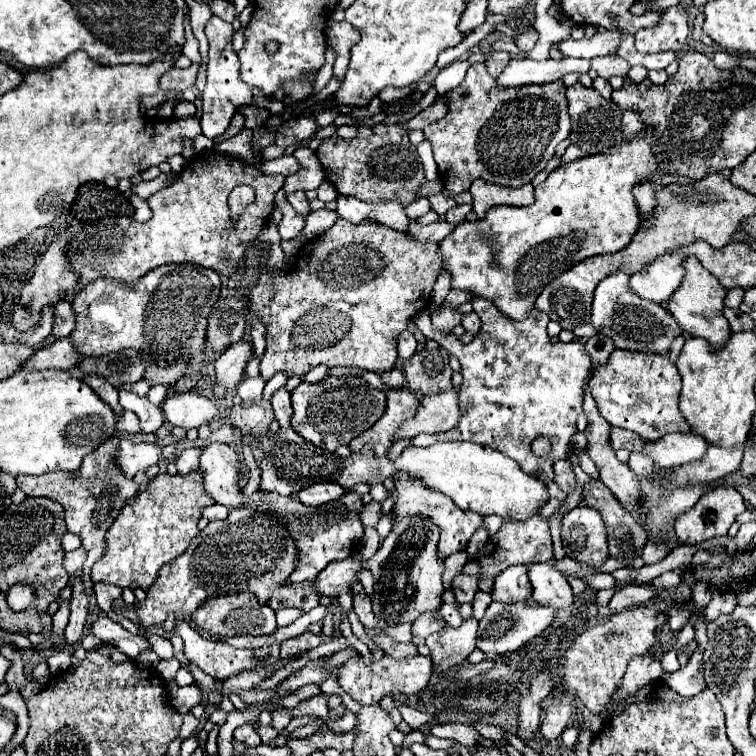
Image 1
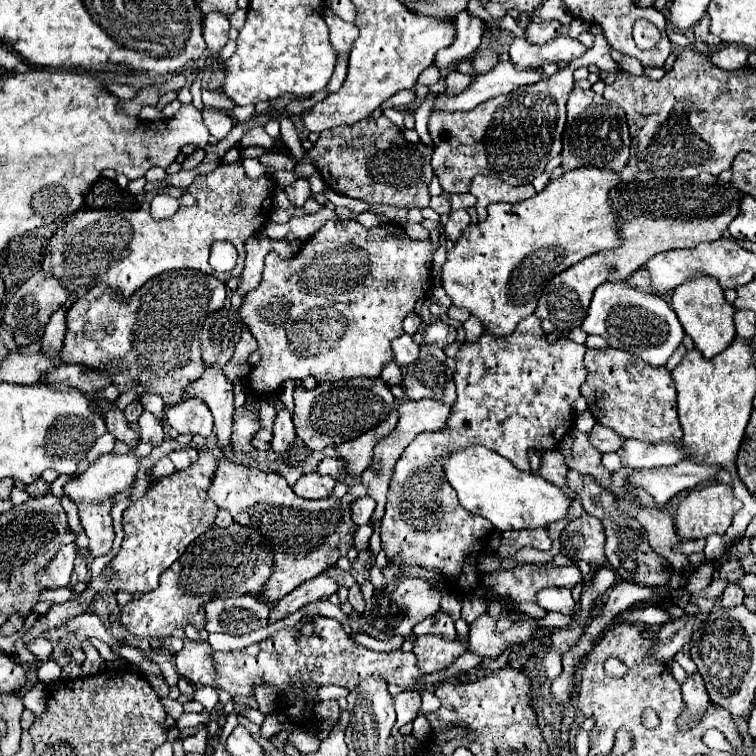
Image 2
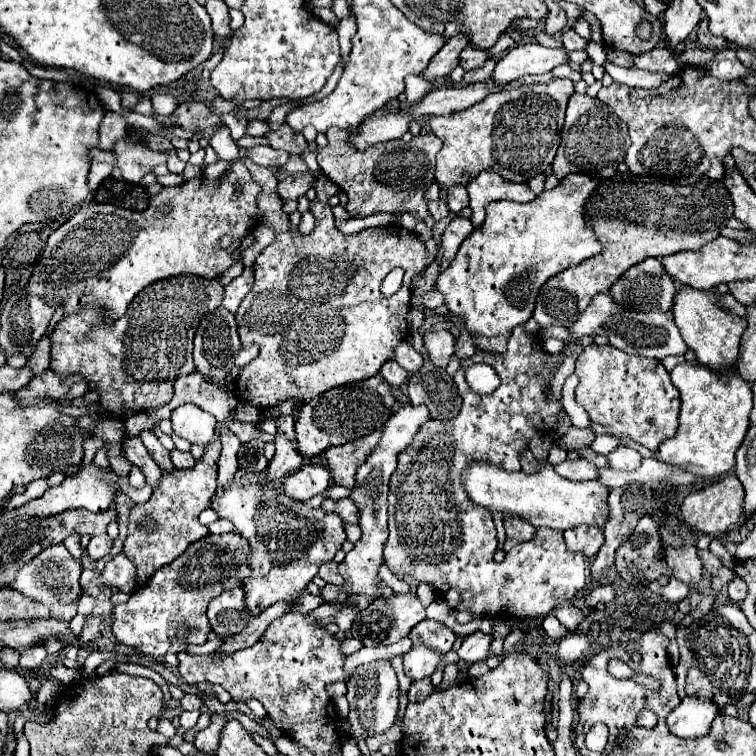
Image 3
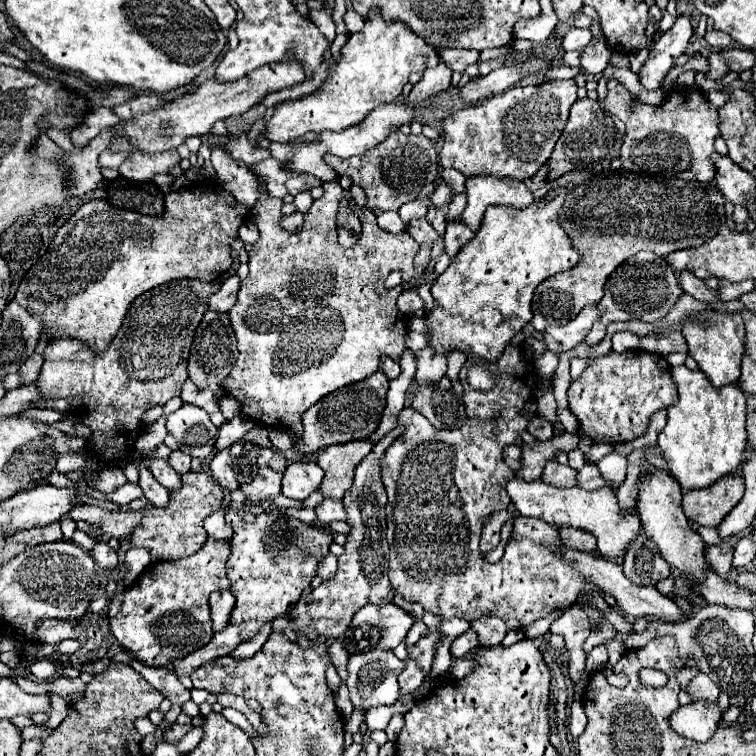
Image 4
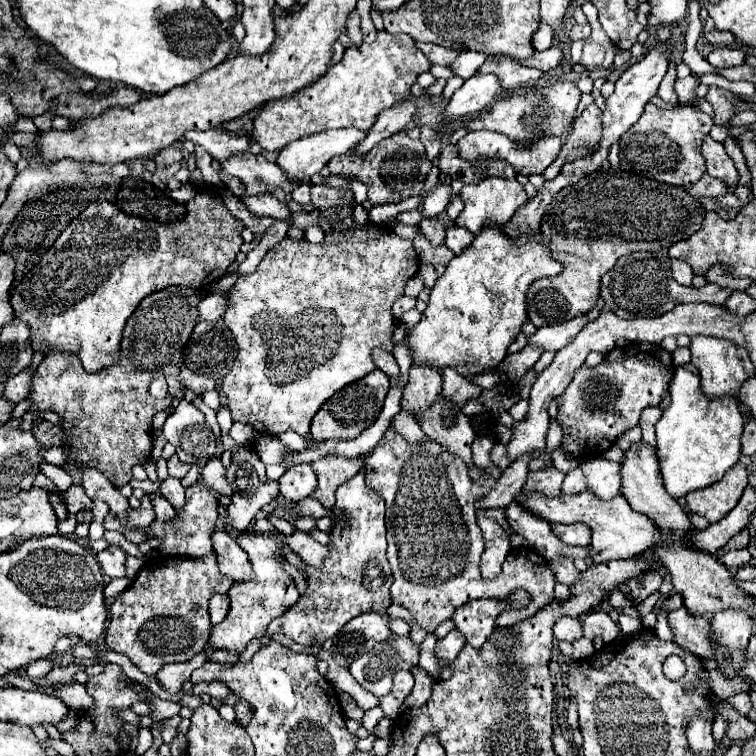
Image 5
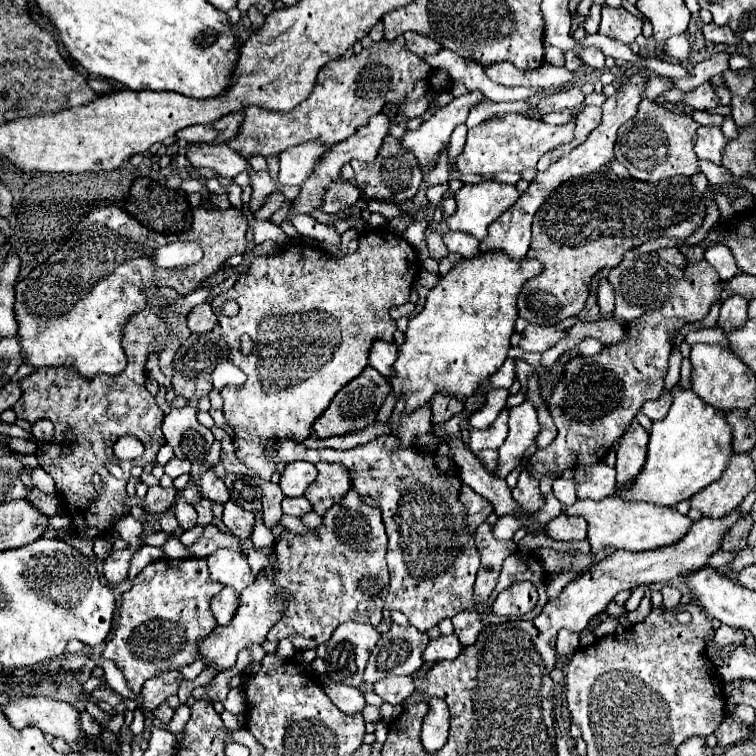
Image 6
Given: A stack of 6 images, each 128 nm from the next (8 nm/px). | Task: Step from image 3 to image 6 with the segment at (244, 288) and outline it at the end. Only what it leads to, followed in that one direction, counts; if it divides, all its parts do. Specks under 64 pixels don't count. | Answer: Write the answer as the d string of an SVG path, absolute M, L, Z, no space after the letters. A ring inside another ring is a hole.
M202 302L202 304L194 306L192 312L188 314L188 328L190 328L190 332L204 334L204 332L210 332L216 324L218 324L216 314L212 312L212 306L208 302Z

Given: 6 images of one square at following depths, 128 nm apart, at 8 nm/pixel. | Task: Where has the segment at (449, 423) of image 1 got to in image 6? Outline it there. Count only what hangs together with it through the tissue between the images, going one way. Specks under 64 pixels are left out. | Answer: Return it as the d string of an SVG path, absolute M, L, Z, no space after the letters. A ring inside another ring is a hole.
M348 492L344 500L332 506L324 518L322 526L316 530L308 530L304 534L294 534L284 530L274 544L274 554L280 564L278 572L274 572L276 586L286 594L284 614L280 622L276 622L270 632L268 640L282 640L288 638L296 650L304 652L308 648L318 648L324 644L332 632L348 620L366 622L370 626L378 626L382 620L382 606L384 606L384 592L388 588L388 566L386 566L386 532L382 524L382 516L378 508L372 508L356 496L356 492Z

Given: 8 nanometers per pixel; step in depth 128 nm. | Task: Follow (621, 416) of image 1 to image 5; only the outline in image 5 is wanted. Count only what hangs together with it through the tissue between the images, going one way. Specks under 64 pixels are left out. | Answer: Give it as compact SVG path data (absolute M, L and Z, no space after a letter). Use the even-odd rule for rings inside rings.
M630 344L624 348L614 348L612 352L608 352L604 356L604 360L596 366L582 366L574 372L574 378L570 382L570 386L564 390L564 394L558 398L558 424L562 426L562 444L560 448L570 454L572 458L594 458L600 452L608 450L614 440L634 428L640 420L640 412L646 406L658 406L662 396L668 392L670 380L674 374L674 364L672 364L672 354L666 352L664 348L660 348L660 360L658 360L658 348L652 344Z

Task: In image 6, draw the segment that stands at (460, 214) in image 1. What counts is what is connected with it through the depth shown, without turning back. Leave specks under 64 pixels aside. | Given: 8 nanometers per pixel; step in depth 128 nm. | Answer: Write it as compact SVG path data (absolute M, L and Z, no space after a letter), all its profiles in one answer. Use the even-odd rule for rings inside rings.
M448 232L444 234L444 244L450 252L460 254L462 258L472 258L478 254L478 240L464 232Z

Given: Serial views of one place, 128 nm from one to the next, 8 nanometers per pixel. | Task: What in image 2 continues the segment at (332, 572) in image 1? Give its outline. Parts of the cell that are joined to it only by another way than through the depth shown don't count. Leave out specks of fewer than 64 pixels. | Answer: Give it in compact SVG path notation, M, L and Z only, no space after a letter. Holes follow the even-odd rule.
M320 574L312 580L306 580L304 584L300 584L300 588L294 588L288 596L284 596L278 604L274 604L270 608L268 624L284 620L290 614L294 614L296 610L300 610L302 606L306 606L310 602L316 602L320 598L328 598L336 590L338 590L338 584L332 578L328 578L326 574Z

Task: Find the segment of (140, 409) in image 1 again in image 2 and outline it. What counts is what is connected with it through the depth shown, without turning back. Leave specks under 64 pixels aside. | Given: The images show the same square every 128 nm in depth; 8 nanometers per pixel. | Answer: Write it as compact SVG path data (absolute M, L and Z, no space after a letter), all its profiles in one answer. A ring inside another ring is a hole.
M148 410L142 412L138 424L140 424L140 438L142 438L142 442L152 444L154 448L162 444L162 440L164 440L164 428L162 428L162 424Z

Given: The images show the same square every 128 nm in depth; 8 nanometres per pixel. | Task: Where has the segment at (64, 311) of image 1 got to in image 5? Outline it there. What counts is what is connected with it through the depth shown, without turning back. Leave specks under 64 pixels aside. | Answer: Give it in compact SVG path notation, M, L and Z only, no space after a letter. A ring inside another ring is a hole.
M26 368L20 374L16 374L12 380L8 380L4 388L4 398L10 404L18 404L20 400L26 400L30 392L30 378L32 378L32 370Z

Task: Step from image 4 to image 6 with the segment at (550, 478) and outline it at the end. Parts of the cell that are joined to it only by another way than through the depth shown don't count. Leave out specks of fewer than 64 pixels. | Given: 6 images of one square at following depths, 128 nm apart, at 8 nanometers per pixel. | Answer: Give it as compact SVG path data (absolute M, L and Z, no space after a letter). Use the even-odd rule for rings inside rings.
M522 470L522 474L520 474L518 484L512 490L512 498L518 502L518 510L516 512L522 512L522 516L534 514L544 504L542 496L540 496L538 480L534 480L526 470Z

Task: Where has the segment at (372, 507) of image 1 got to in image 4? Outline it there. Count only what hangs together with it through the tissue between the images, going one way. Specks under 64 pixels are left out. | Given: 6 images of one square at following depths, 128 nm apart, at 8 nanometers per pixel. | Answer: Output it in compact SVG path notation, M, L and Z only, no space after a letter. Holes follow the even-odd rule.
M322 500L316 506L316 520L322 522L324 526L328 526L334 520L346 520L346 512L344 512L342 502L338 502L338 500Z

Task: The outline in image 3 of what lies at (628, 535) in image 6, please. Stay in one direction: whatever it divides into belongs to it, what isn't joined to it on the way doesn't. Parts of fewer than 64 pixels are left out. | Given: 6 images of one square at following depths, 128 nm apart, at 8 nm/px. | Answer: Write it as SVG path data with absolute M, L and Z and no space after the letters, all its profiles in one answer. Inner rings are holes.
M536 435L528 445L529 450L541 462L540 472L536 474L524 474L524 472L504 472L502 468L488 464L488 462L476 462L470 464L462 472L462 484L466 494L472 498L474 504L488 508L490 512L502 510L504 516L516 514L524 520L528 520L532 526L548 526L556 530L568 530L576 526L598 526L602 528L610 518L608 508L608 488L602 486L598 480L590 482L572 482L560 478L554 468L546 459L553 438L550 435Z

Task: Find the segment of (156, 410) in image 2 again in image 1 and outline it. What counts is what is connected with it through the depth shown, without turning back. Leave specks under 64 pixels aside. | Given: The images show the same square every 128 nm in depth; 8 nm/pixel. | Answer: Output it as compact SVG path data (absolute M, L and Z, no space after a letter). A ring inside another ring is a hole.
M158 384L158 386L152 386L150 388L150 392L146 394L146 398L152 402L152 404L156 404L156 406L160 406L162 402L164 402L164 398L166 398L166 392L168 390L168 386L164 386L164 384Z

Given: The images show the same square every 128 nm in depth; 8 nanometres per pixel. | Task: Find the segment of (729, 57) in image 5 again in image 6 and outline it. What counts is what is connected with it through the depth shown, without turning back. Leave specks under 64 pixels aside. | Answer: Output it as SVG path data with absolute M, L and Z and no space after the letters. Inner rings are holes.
M714 54L712 58L696 64L692 70L688 70L688 78L670 78L674 88L696 88L704 82L708 82L714 74L720 72L720 68L728 68L728 54Z

